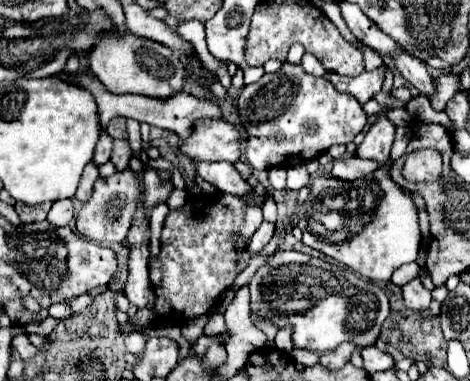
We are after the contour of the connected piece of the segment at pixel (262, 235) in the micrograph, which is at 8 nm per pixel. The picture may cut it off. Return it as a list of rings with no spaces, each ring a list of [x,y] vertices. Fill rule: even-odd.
[[[264,220],[264,222],[260,224],[260,228],[254,232],[254,236],[250,238],[248,250],[250,250],[250,252],[258,252],[258,250],[262,250],[262,248],[270,242],[270,238],[274,236],[274,232],[276,232],[276,224]]]

